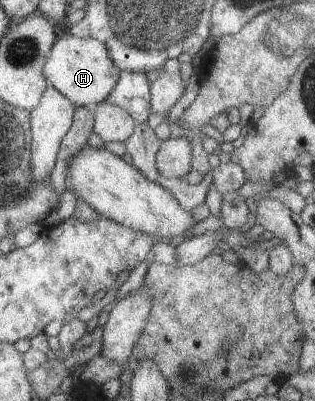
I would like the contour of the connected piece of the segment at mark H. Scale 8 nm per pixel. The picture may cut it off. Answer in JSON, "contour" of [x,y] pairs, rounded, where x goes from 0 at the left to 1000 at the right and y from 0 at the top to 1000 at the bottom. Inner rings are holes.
{"contour":[[[210,85],[181,97],[133,177],[156,202],[152,212],[184,222],[229,259],[292,272],[343,244],[384,182],[356,157],[343,117],[330,107],[289,95],[251,97],[232,85]]]}

